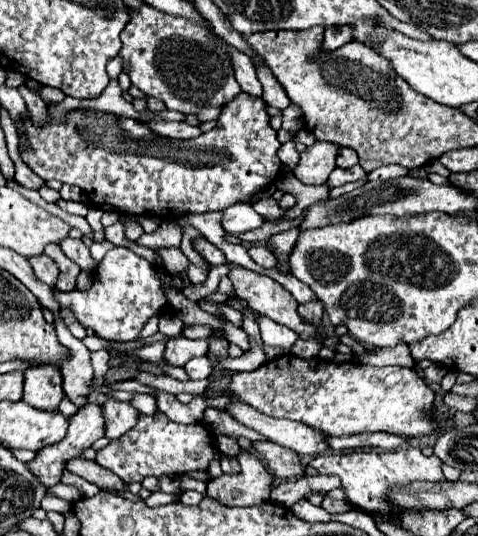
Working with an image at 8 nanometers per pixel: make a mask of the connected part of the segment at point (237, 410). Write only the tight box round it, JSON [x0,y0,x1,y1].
[228,398,328,454]

